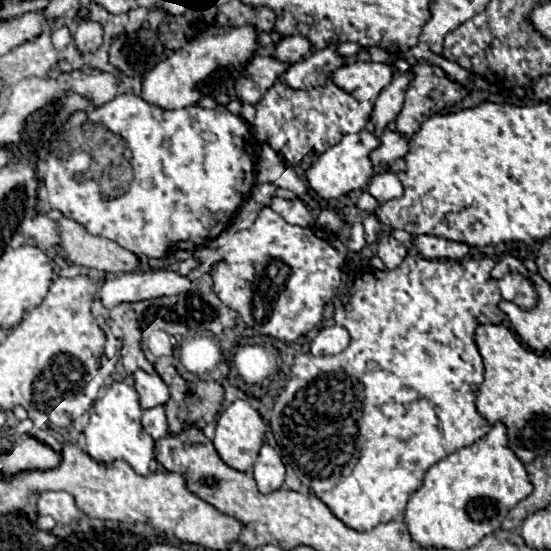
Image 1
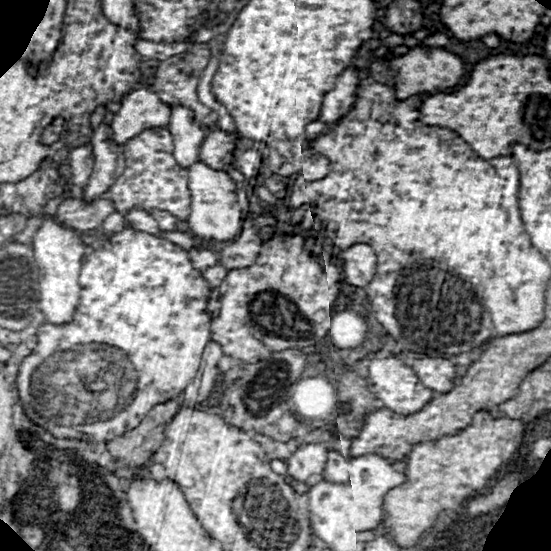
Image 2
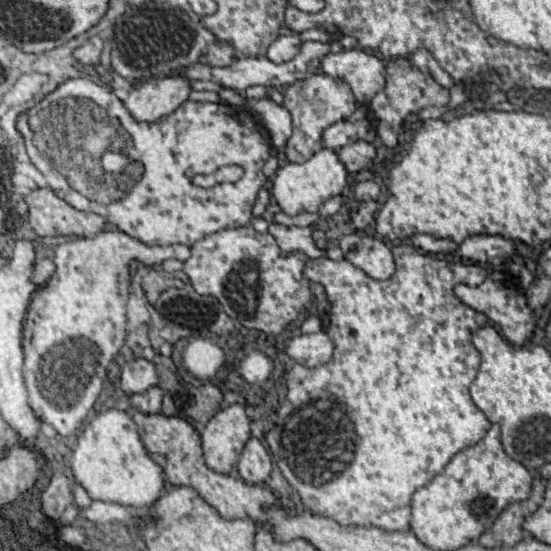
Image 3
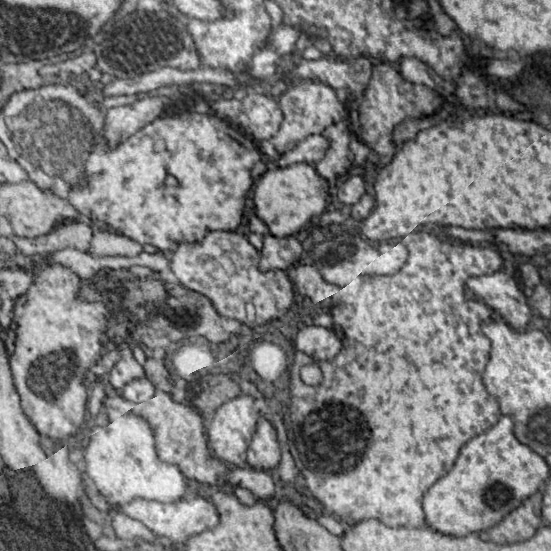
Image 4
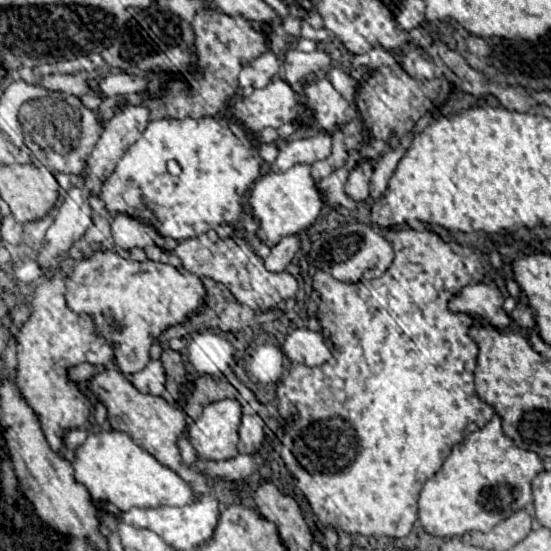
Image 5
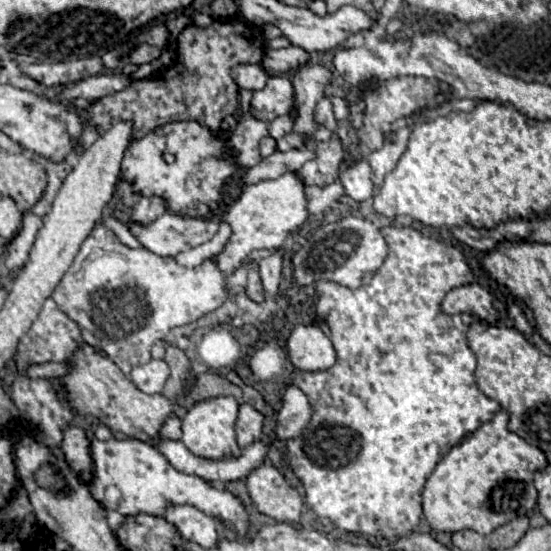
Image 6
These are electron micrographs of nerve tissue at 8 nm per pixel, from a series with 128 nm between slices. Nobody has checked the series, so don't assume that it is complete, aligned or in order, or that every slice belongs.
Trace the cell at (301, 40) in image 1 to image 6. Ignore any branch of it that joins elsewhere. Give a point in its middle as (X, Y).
(249, 77)

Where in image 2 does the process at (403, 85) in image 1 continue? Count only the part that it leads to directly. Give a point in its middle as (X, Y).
(189, 134)

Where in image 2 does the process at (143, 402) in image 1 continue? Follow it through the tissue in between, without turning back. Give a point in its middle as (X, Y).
(309, 459)

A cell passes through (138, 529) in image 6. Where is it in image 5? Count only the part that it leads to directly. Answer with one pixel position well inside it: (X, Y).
(154, 549)

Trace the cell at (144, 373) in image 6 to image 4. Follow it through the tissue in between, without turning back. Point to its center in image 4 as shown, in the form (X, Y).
(141, 392)

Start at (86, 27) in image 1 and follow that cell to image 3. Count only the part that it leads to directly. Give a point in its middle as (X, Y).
(91, 53)

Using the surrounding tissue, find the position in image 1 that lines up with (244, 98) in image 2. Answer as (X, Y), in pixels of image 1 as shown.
(435, 148)

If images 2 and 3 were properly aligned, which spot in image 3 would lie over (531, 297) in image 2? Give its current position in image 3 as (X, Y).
(368, 517)

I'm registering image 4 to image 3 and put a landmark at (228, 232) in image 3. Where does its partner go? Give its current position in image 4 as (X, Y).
(218, 238)

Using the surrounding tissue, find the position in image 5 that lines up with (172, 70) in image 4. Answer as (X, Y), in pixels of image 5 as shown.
(182, 64)

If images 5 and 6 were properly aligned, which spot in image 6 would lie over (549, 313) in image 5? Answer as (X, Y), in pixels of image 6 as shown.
(549, 313)

